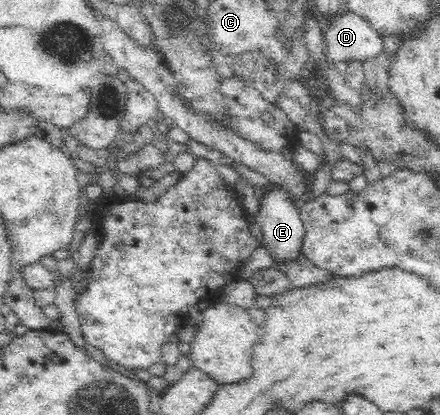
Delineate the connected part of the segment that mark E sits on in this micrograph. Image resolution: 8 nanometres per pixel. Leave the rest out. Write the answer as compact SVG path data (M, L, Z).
M274 185L271 192L259 199L259 214L256 223L261 226L262 234L259 238L260 244L265 247L269 256L273 259L274 267L289 265L292 261L300 258L302 254L301 246L306 237L306 231L301 221L300 215L289 199L287 191Z

